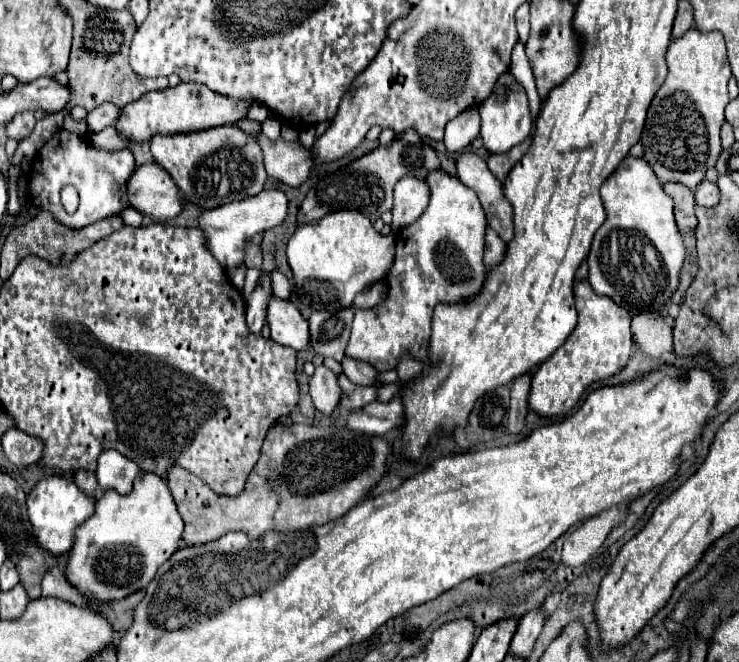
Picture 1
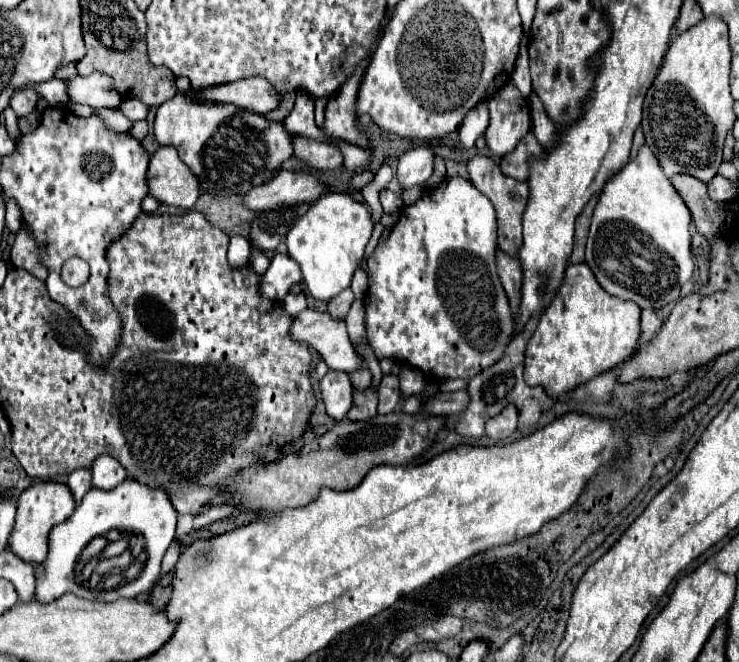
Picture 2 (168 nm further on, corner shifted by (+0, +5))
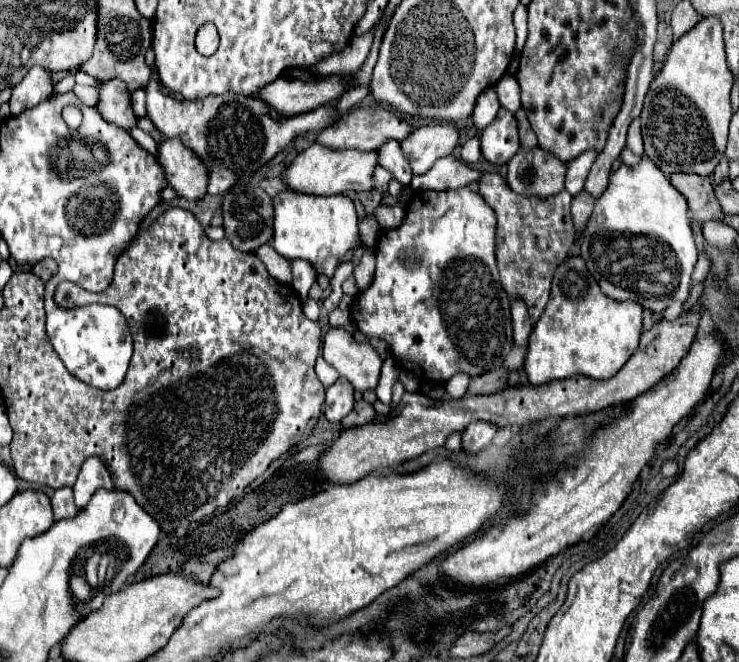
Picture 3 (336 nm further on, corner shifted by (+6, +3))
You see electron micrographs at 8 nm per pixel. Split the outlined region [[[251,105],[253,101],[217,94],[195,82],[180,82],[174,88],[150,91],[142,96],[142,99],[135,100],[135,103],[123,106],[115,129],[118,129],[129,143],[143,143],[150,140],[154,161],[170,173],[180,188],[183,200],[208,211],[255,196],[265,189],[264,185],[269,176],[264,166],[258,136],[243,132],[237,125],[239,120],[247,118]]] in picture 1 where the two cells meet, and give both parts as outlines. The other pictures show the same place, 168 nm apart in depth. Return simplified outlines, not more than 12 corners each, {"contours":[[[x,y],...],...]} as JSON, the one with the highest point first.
{"contours":[[[195,82],[123,106],[129,143],[237,125],[253,101]],[[158,134],[154,161],[204,211],[259,194],[258,136]]]}

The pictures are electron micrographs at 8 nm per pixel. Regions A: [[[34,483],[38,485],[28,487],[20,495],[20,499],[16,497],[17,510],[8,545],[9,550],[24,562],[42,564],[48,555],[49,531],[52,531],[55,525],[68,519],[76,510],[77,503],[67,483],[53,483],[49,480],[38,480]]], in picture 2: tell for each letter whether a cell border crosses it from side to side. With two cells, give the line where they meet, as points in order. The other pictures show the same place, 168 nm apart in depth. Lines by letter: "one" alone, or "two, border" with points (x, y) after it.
A: one

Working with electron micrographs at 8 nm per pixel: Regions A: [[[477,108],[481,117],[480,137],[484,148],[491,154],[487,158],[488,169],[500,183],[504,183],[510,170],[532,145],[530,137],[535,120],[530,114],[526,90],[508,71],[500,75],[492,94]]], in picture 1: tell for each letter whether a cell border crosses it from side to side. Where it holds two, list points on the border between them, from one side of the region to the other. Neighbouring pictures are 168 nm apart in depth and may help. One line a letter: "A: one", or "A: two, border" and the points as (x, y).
A: two, border (529, 138), (523, 139), (504, 153), (491, 154)

